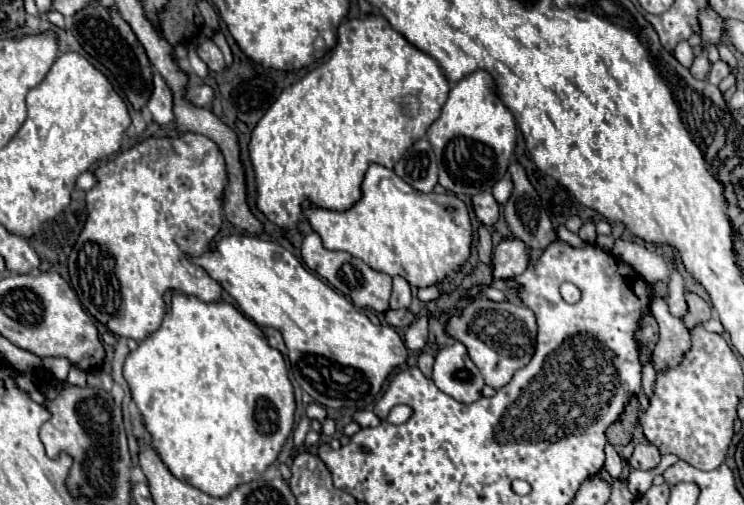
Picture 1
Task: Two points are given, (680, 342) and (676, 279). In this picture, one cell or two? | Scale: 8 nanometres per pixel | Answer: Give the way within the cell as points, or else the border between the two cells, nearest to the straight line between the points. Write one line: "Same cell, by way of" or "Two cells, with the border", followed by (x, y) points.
Two cells, with the border (664, 299), (664, 301), (666, 301), (666, 303), (668, 304), (670, 315), (673, 315), (674, 317), (683, 320)

